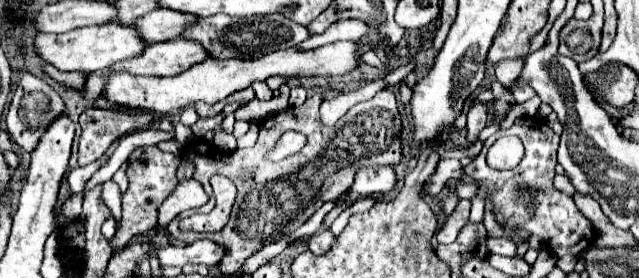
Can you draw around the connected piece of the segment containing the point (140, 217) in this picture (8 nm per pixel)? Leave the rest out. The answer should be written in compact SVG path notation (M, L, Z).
M139 147L131 153L129 157L129 169L127 169L127 179L129 187L123 193L123 219L121 225L111 241L113 251L123 251L127 241L135 235L141 235L157 225L157 209L159 205L167 199L167 195L175 189L177 181L177 167L181 159L179 155L165 153L159 147Z

